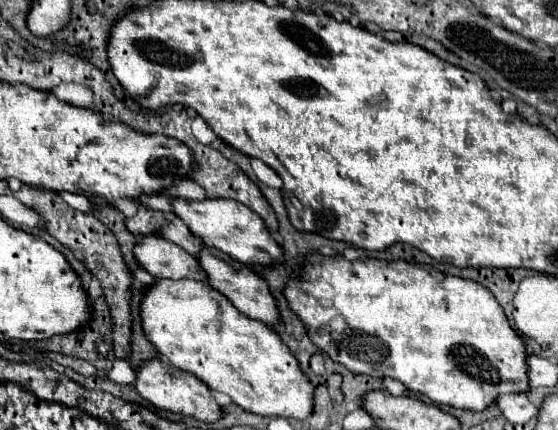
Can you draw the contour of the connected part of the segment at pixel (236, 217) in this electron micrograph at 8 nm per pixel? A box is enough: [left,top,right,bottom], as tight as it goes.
[171,198,283,264]

